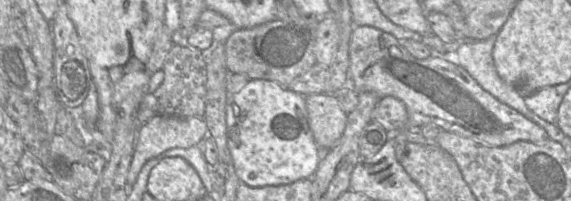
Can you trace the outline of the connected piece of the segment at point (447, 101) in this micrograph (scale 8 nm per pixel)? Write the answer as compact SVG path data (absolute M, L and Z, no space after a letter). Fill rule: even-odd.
M367 25L354 26L349 44L349 60L348 76L352 79L356 92L369 91L380 98L393 96L406 107L407 126L401 131L387 132L387 140L394 139L395 157L399 163L407 143L404 131L424 124L435 124L441 130L494 147L507 146L520 140L540 144L549 139L544 128L484 90L463 67L434 53L429 58L415 58L391 33Z

